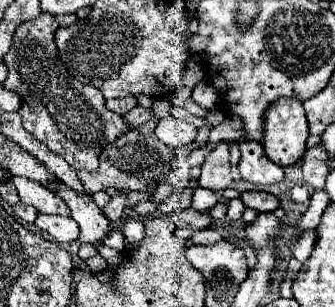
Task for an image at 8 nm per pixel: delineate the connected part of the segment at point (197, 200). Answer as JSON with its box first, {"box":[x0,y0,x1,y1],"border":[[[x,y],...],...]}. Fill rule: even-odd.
{"box":[192,187,218,211],"border":[[[198,187],[198,189],[194,191],[194,195],[192,195],[192,207],[194,207],[196,211],[208,211],[208,209],[212,209],[216,203],[218,203],[216,193],[210,193],[208,189]]]}

